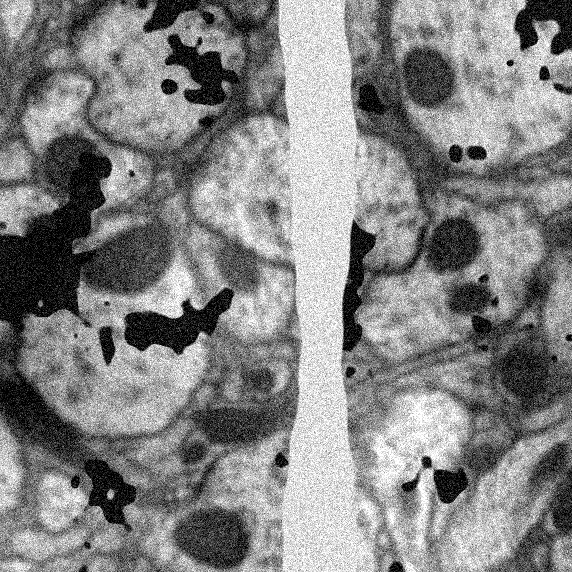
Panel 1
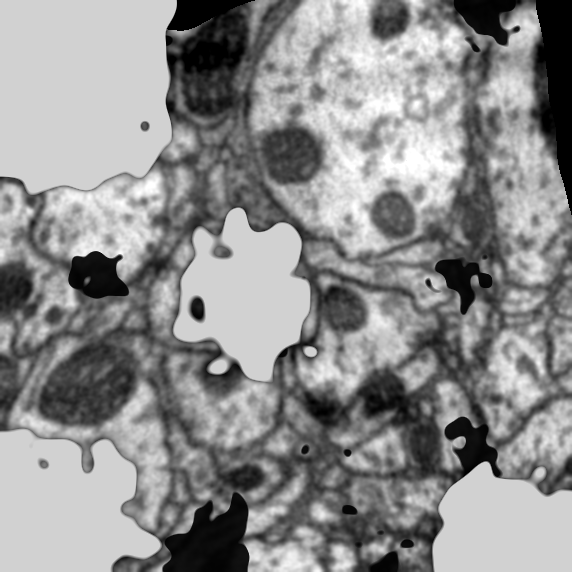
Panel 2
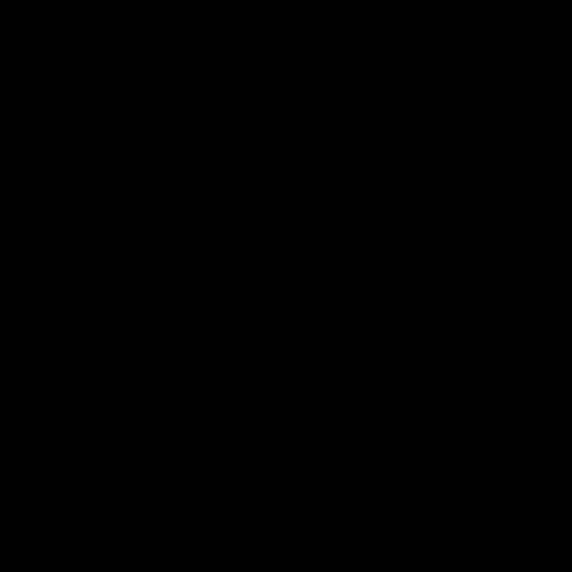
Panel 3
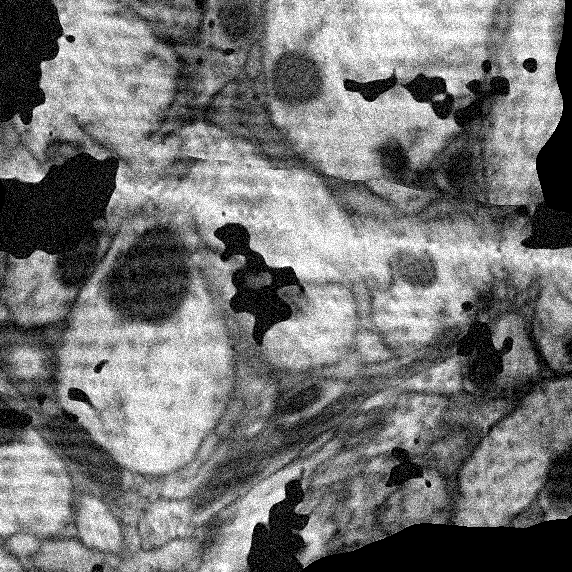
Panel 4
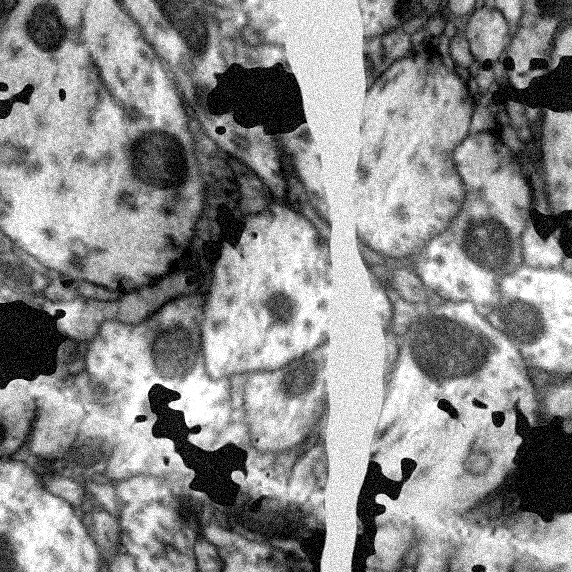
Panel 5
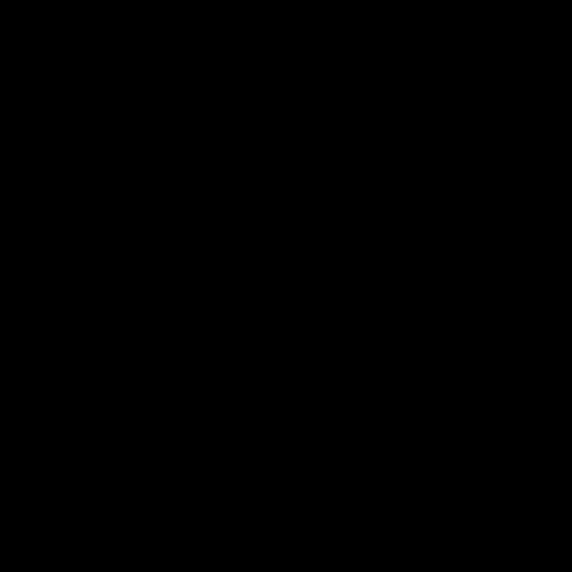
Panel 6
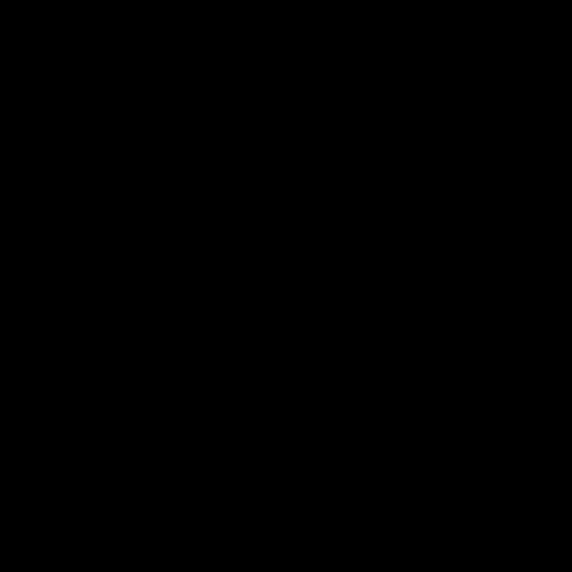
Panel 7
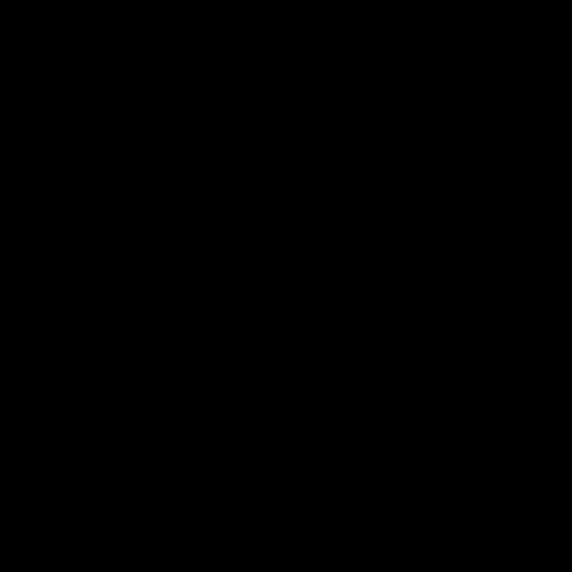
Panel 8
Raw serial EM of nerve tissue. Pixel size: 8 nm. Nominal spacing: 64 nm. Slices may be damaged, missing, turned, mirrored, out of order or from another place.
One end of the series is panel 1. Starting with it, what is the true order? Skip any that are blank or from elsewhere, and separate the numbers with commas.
1, 5, 4, 2

